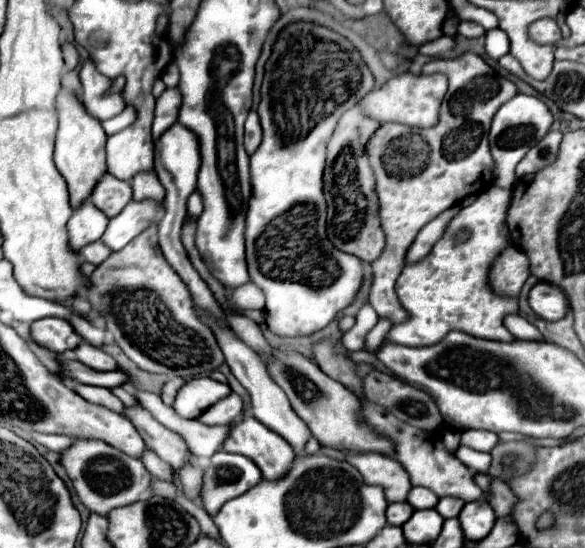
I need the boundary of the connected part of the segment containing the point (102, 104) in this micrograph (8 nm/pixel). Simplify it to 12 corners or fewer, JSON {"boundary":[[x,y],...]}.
{"boundary":[[84,60],[80,82],[84,106],[108,120],[124,110],[122,94],[106,96],[112,80]]}

